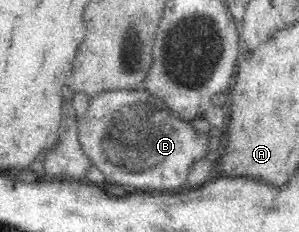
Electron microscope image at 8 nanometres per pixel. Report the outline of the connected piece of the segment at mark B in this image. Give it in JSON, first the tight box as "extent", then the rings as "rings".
{"extent":[78,89,211,192],"rings":[[[145,89],[107,90],[90,98],[88,110],[78,118],[78,139],[82,151],[90,158],[92,165],[99,168],[105,182],[128,185],[141,192],[167,192],[187,187],[190,168],[206,157],[211,133],[199,133],[190,121],[175,113],[160,97]]]}

